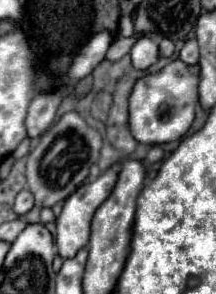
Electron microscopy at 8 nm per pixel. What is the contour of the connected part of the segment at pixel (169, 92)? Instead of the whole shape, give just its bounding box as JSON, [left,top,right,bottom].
[129,60,199,144]

